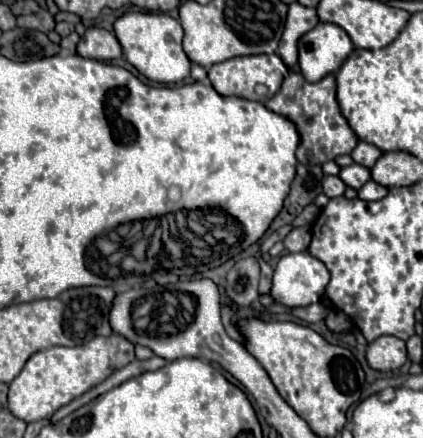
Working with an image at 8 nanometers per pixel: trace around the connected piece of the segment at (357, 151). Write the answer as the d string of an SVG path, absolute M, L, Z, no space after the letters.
M358 142L350 156L352 156L352 160L354 160L356 164L362 164L362 166L366 166L366 168L372 168L372 166L376 164L376 160L380 158L380 154L382 154L382 152L380 152L376 146L372 146L372 144L368 144L368 142Z

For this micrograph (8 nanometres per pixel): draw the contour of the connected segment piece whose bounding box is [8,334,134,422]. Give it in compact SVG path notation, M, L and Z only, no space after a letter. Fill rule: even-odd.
M118 334L100 336L100 338L94 338L92 342L86 342L74 348L52 346L48 350L36 352L26 362L22 372L10 382L8 408L16 418L24 422L36 422L42 418L50 418L60 406L82 396L92 386L100 384L112 372L130 364L132 360L134 360L134 344Z

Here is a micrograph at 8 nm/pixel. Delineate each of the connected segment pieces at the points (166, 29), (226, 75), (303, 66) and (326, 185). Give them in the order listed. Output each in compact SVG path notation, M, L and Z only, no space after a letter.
M128 12L116 18L114 36L118 38L126 60L148 80L160 84L176 84L190 76L190 60L182 50L182 26L168 14Z
M256 54L256 56L238 56L226 62L214 64L208 68L208 78L214 90L222 96L242 96L248 100L265 103L276 94L288 71L288 67L277 54Z
M318 22L298 42L298 64L308 82L318 82L340 70L354 50L348 34L330 22Z
M324 176L322 178L322 192L328 196L328 198L336 198L336 196L342 196L346 190L344 182L338 178L338 176Z

